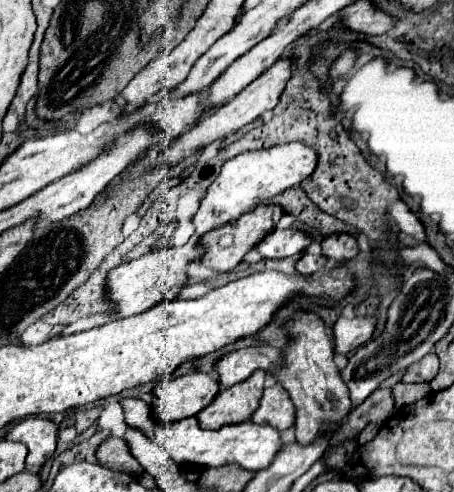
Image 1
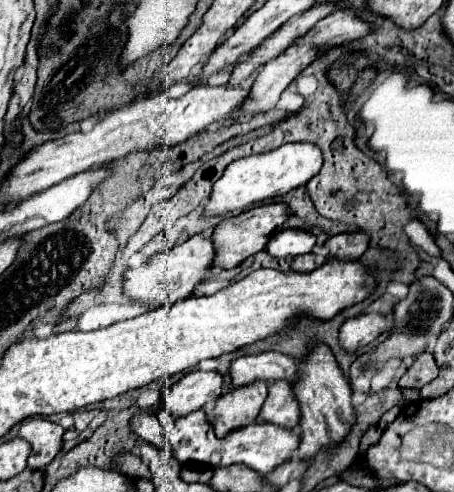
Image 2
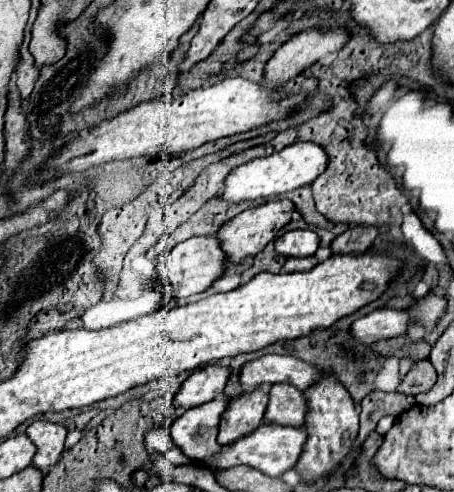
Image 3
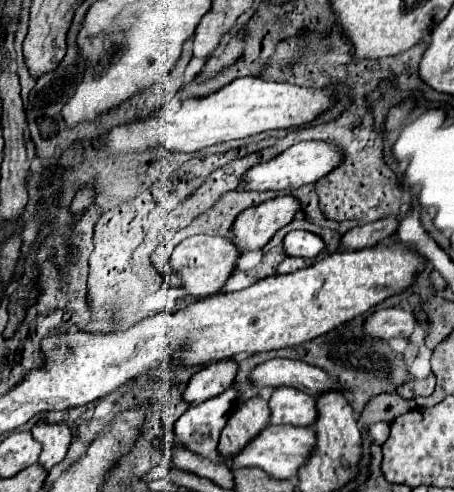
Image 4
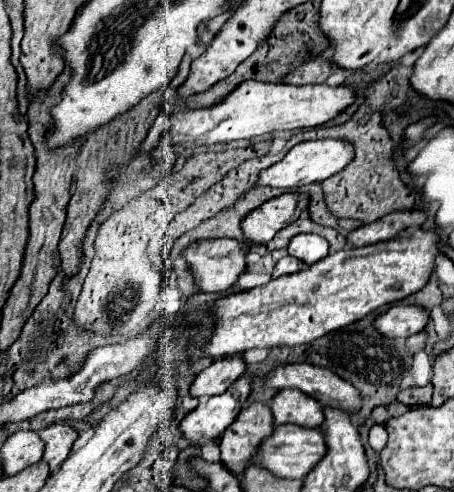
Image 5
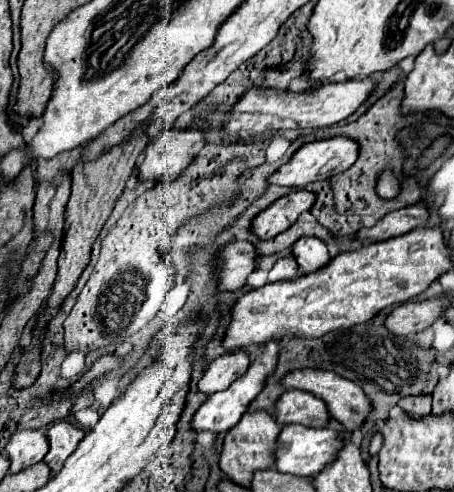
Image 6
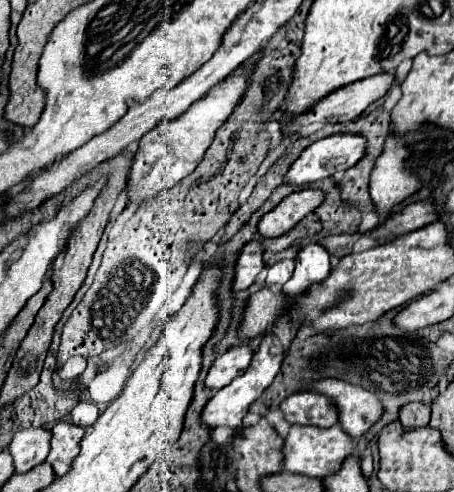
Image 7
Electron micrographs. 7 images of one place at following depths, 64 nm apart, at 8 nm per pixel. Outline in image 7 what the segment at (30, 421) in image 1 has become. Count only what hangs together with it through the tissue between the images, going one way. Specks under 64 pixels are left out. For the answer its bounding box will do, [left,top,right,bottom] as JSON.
[46,422,84,476]

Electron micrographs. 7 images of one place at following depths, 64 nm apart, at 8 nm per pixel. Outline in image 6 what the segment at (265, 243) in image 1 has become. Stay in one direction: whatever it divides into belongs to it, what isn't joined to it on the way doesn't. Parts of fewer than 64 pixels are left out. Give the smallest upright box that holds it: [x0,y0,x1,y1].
[294,236,330,276]

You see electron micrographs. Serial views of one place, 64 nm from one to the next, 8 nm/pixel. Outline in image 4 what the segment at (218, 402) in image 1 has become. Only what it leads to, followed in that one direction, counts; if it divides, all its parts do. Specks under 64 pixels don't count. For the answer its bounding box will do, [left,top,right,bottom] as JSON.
[218,396,270,458]

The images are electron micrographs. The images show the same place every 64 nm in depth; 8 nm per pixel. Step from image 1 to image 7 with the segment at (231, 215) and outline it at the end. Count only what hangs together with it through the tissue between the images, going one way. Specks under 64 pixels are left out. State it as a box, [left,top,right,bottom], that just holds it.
[284,134,366,184]

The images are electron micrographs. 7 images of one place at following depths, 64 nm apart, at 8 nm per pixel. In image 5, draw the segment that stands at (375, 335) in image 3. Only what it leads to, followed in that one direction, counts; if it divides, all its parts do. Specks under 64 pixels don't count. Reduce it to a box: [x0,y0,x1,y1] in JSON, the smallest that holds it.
[376,304,430,338]

